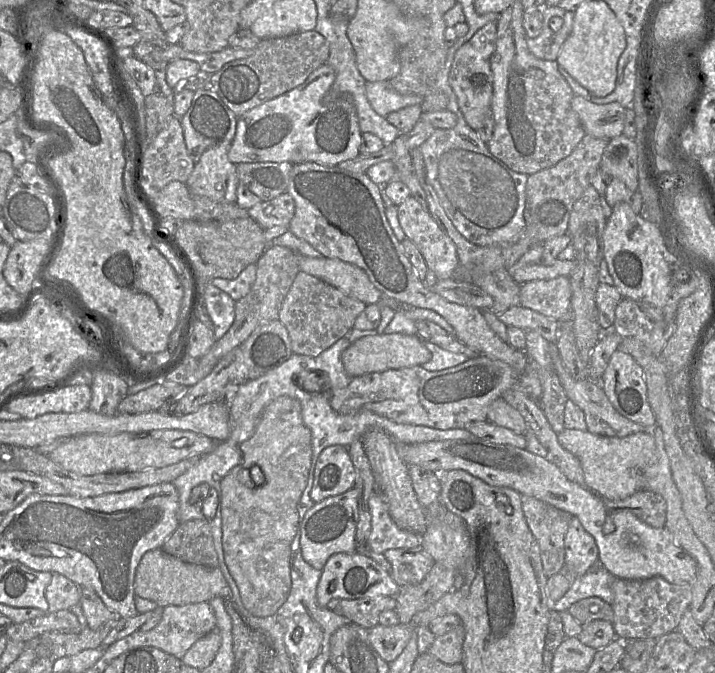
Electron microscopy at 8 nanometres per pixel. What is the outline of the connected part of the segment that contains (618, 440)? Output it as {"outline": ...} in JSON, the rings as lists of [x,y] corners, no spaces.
{"outline":[[[565,428],[557,434],[560,445],[575,455],[581,463],[586,487],[603,500],[623,500],[640,490],[640,475],[646,467],[657,462],[657,449],[654,437],[645,432],[630,434],[626,437],[599,436],[587,431]]]}

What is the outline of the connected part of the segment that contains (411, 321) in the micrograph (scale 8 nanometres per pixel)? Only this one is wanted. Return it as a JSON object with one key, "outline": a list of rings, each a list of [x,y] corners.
{"outline":[[[401,306],[396,311],[395,316],[386,327],[384,334],[401,333],[408,336],[418,336],[416,322],[420,320],[431,321],[447,333],[455,335],[453,327],[437,312],[430,309],[405,306]]]}

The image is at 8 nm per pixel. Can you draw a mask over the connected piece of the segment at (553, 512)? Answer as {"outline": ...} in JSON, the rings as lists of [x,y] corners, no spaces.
{"outline":[[[521,495],[526,523],[539,544],[547,578],[563,572],[564,539],[573,516],[532,496]]]}

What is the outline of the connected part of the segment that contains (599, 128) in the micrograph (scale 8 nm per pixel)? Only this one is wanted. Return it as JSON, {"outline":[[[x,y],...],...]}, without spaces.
{"outline":[[[574,94],[571,107],[578,115],[586,134],[606,140],[623,134],[626,108],[618,102],[595,104]]]}

